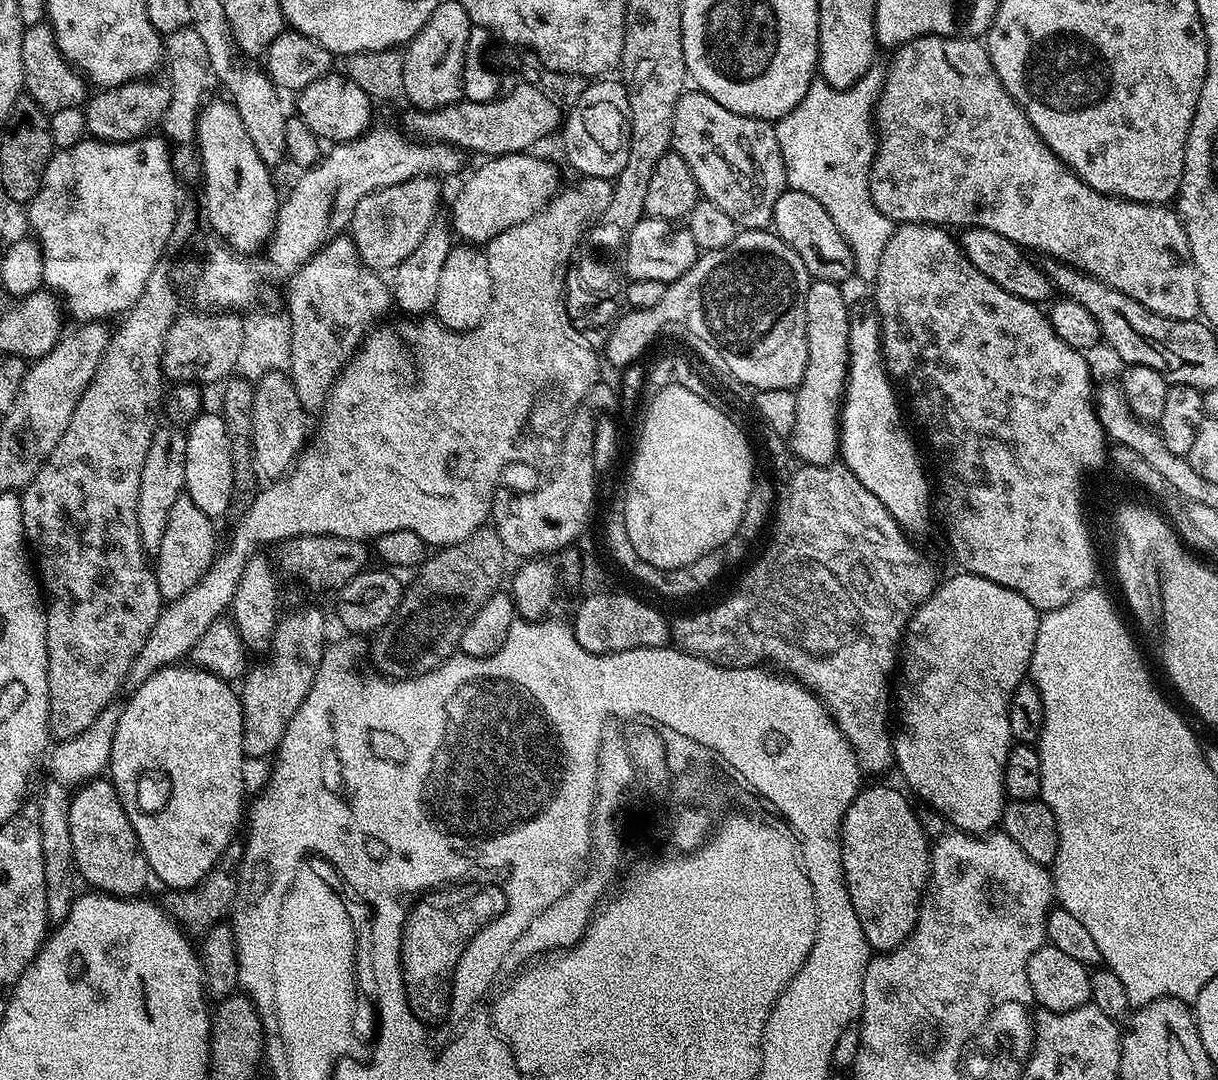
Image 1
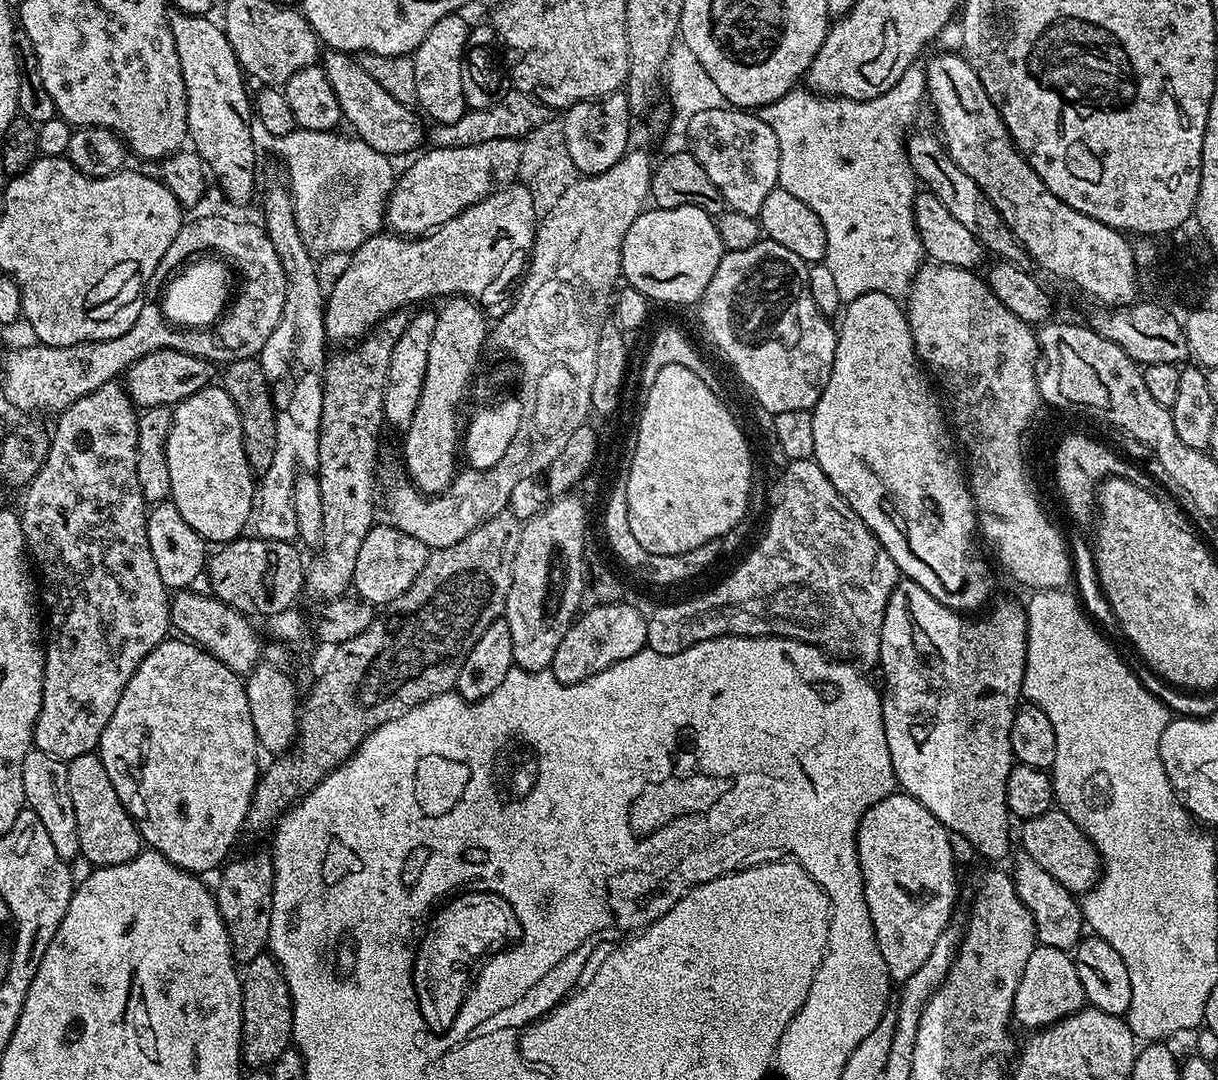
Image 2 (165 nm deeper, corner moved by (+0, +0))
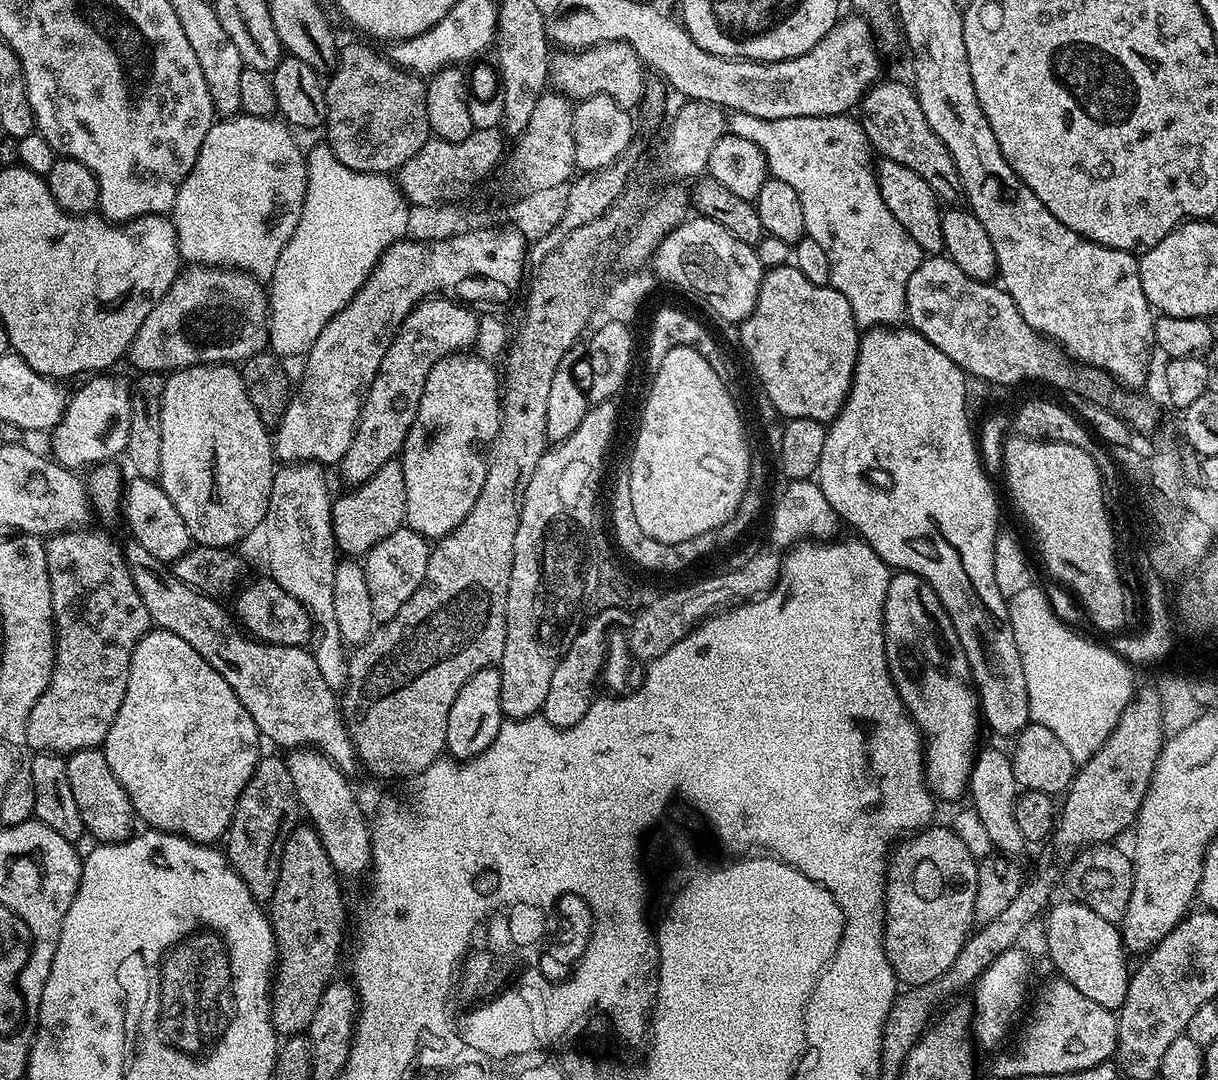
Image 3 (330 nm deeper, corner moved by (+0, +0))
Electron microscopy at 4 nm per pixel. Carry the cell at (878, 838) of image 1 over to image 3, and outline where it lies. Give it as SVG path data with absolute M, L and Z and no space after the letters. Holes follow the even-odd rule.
M929 826L909 835L907 838L901 839L895 845L890 856L888 875L884 881L884 945L886 946L886 958L894 970L897 981L904 986L934 982L934 978L938 978L938 974L946 974L946 970L950 970L950 964L954 962L954 958L958 958L958 954L964 949L964 943L967 942L974 928L974 894L978 890L978 870L976 869L978 860L972 856L961 838L958 838L958 835L952 832L951 827L936 827Z

